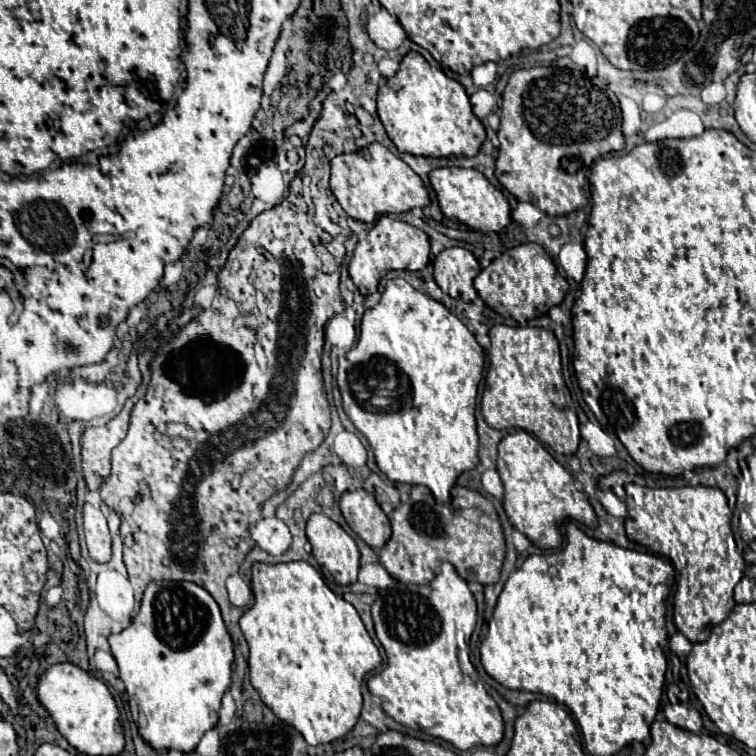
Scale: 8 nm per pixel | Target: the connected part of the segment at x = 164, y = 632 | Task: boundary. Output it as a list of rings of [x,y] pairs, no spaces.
[[[188,581],[150,583],[132,625],[108,641],[142,739],[156,751],[194,751],[202,735],[218,723],[220,699],[230,687],[234,661],[232,639],[212,595]]]

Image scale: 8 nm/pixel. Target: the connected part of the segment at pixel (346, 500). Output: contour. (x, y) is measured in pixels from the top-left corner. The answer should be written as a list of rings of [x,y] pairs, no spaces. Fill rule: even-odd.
[[[364,489],[346,491],[340,497],[340,509],[350,529],[374,551],[380,551],[392,535],[386,513],[376,503],[374,495]]]

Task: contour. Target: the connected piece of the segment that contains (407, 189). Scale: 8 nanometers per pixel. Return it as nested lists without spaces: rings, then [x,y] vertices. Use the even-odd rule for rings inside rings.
[[[370,143],[368,147],[356,153],[336,155],[330,161],[330,165],[332,165],[330,189],[336,201],[346,211],[346,215],[356,221],[372,223],[380,215],[404,213],[414,207],[430,205],[430,197],[422,179],[402,159],[398,159],[380,143]]]

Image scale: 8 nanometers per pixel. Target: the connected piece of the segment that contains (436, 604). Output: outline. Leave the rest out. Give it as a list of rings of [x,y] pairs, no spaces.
[[[450,563],[440,565],[440,573],[426,585],[404,585],[396,583],[378,593],[372,605],[372,619],[376,637],[386,651],[386,669],[380,675],[368,679],[368,689],[372,695],[382,699],[382,709],[386,715],[396,719],[396,723],[422,730],[430,737],[444,739],[452,747],[466,751],[476,745],[498,745],[504,733],[504,723],[496,701],[486,693],[478,671],[470,663],[470,635],[476,625],[476,601],[466,585],[466,581],[456,573]]]

